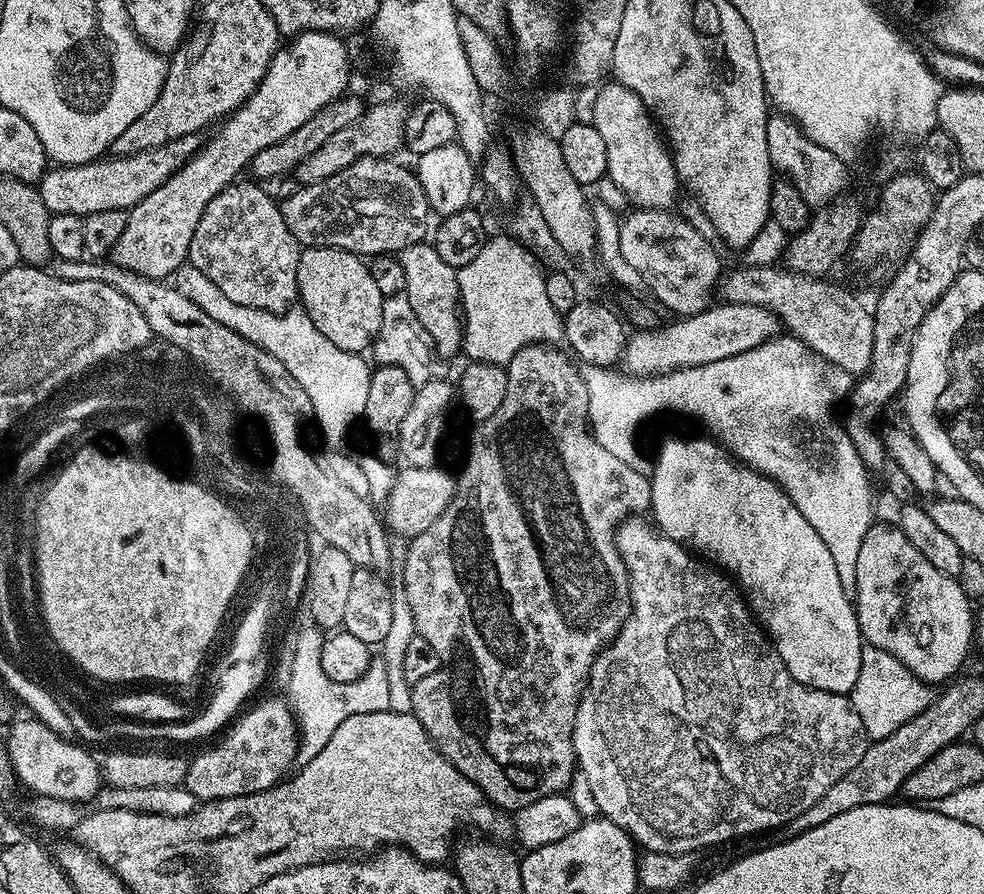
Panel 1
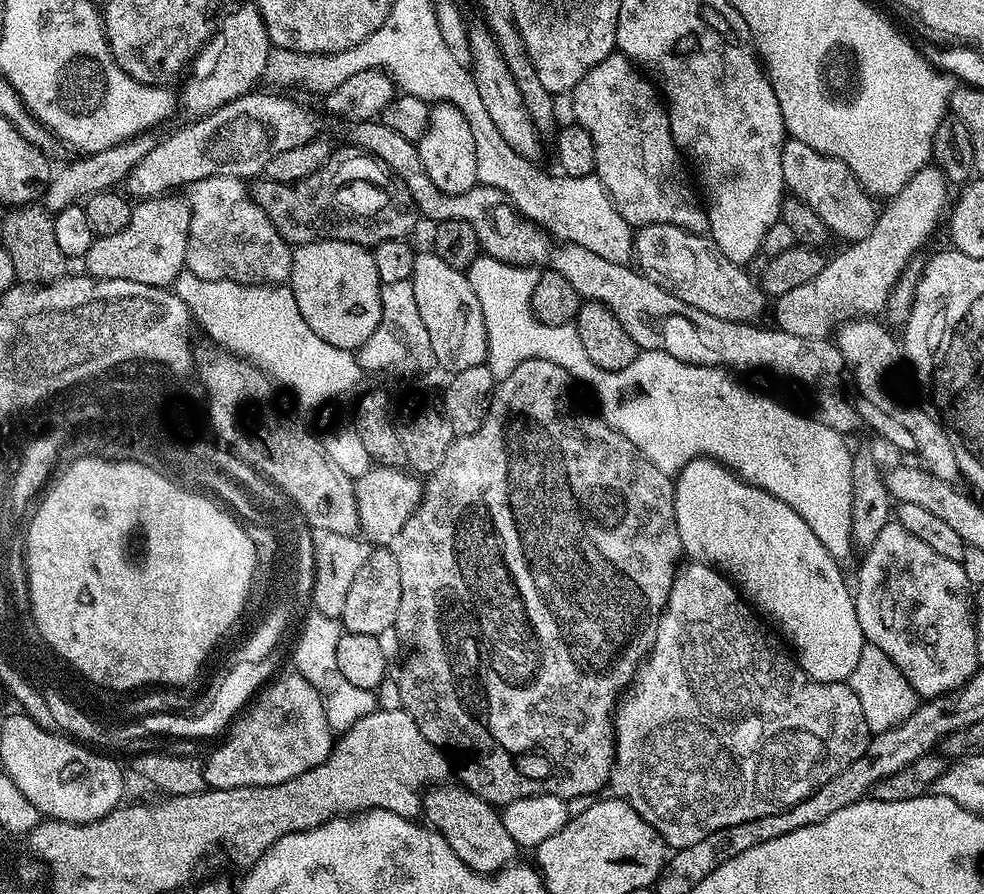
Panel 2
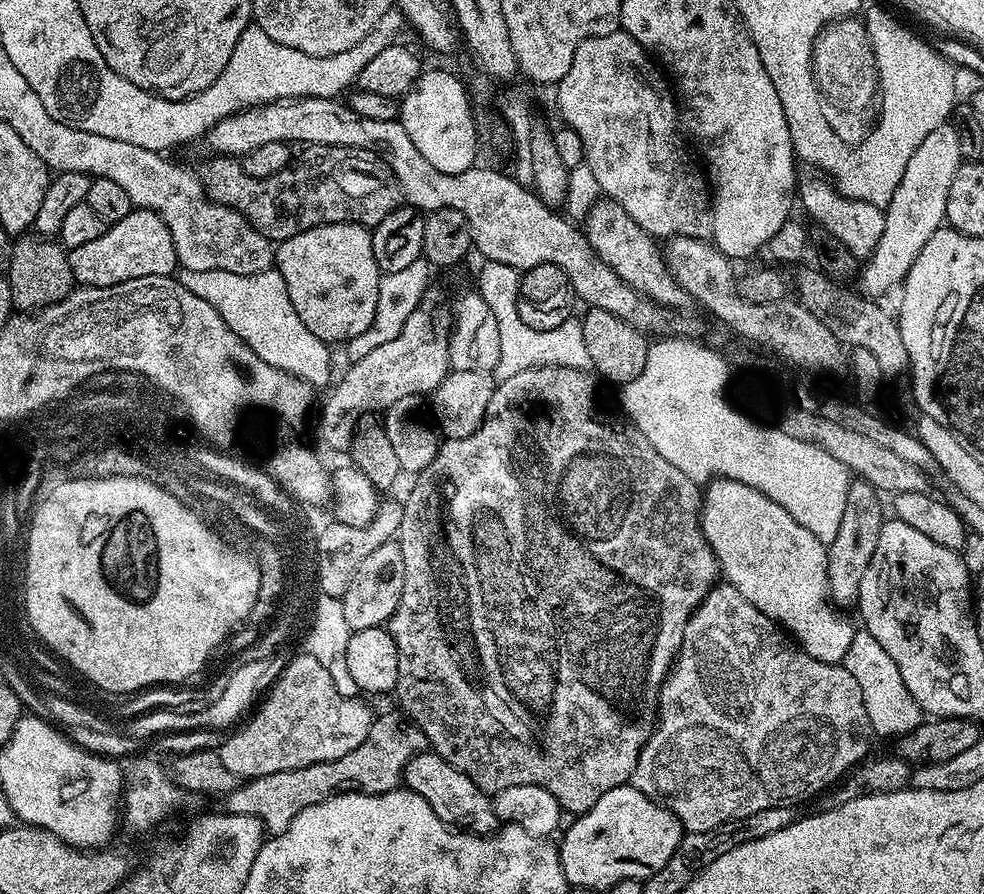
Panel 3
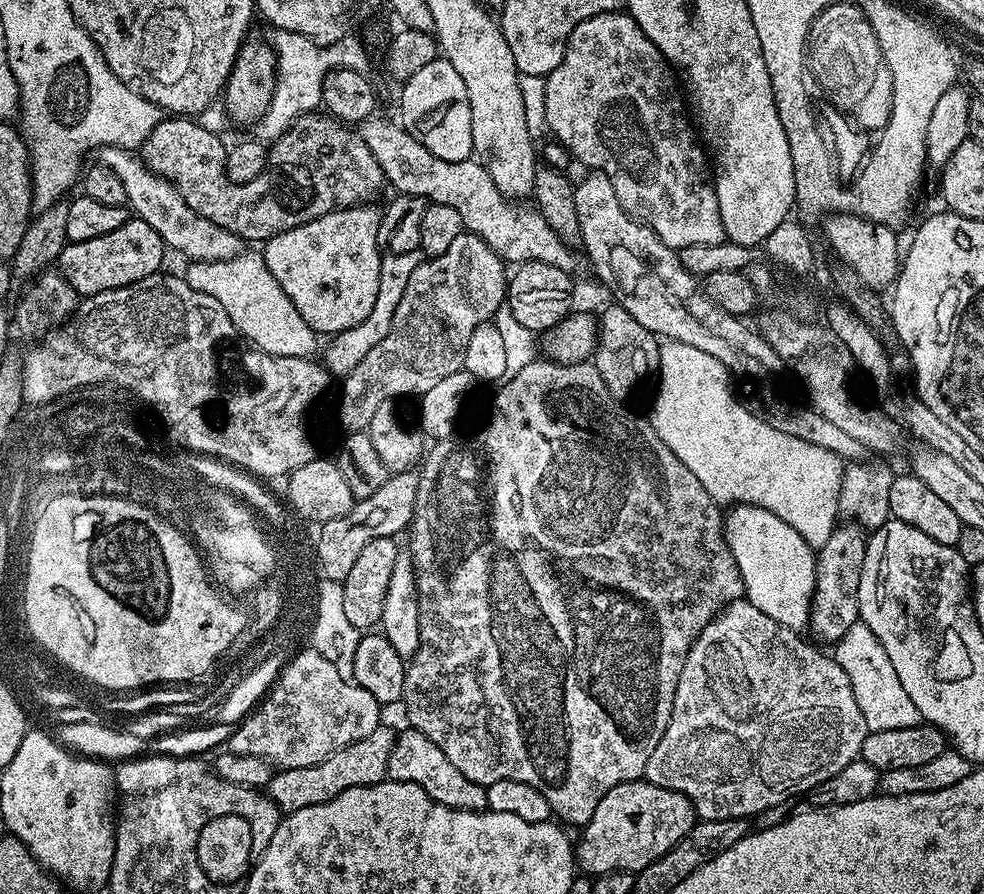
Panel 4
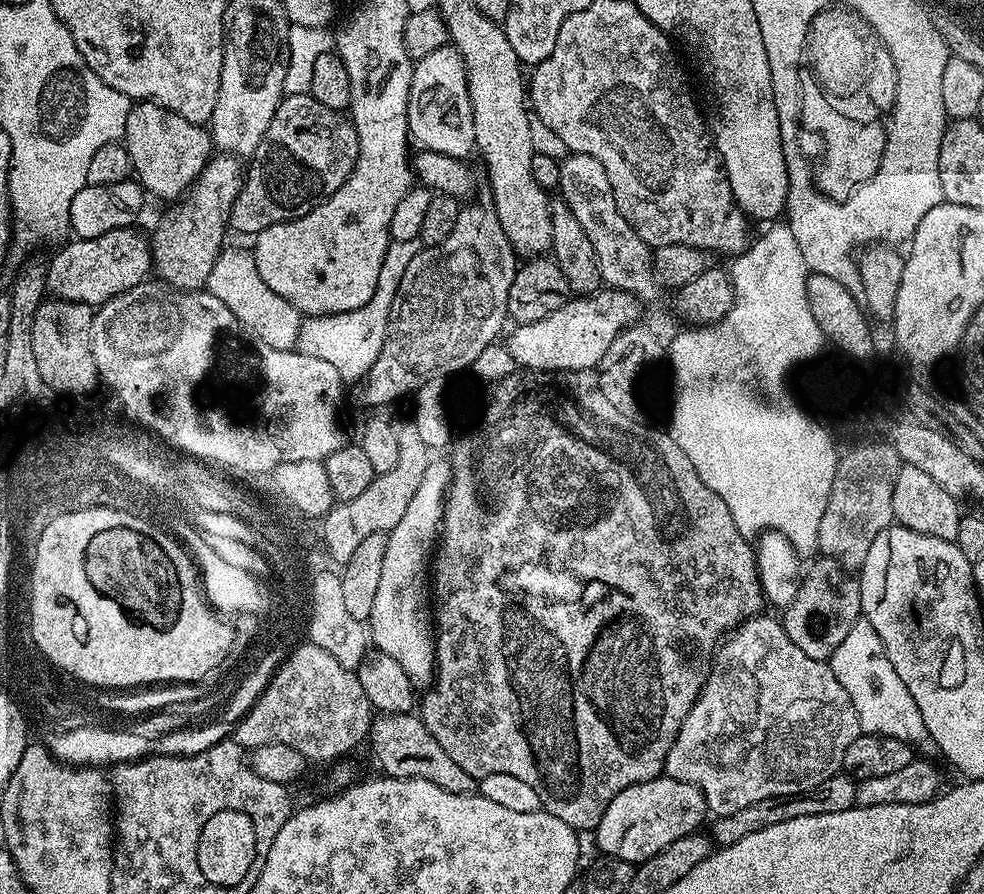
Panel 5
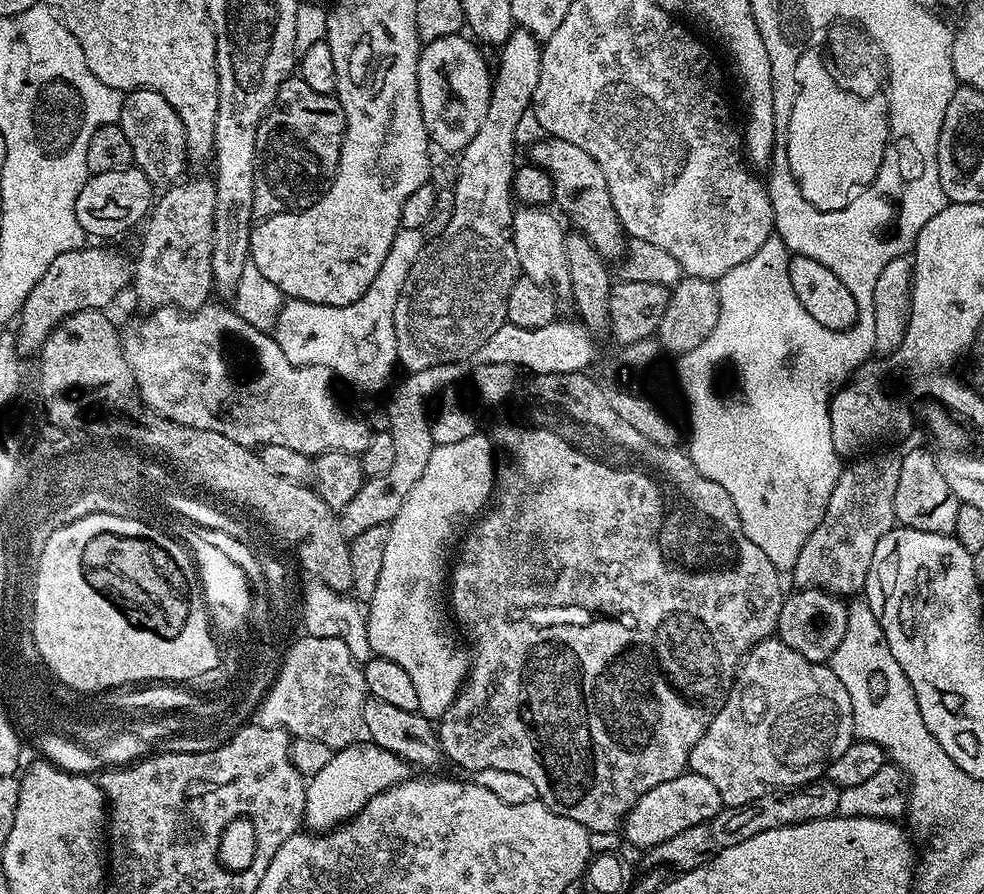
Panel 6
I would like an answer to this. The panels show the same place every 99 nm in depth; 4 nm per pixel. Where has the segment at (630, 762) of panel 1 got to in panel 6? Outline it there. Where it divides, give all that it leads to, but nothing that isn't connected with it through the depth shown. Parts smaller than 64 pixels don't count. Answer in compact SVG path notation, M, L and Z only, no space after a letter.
M769 638L758 642L741 660L724 704L690 750L688 768L715 786L725 806L737 808L754 802L754 798L762 798L767 792L796 788L821 779L828 767L846 754L855 735L850 694L846 694L846 686L838 682L838 674L834 674L831 666L810 662L798 650L790 650L786 642Z

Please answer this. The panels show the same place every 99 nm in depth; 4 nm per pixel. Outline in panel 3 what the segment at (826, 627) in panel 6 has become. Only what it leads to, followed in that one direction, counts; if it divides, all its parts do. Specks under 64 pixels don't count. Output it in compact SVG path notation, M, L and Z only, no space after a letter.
M856 478L846 490L846 511L842 513L842 522L834 542L827 545L828 550L828 594L832 603L841 610L855 605L860 599L860 580L866 574L878 546L878 534L882 530L886 513L880 505L881 493L870 482Z

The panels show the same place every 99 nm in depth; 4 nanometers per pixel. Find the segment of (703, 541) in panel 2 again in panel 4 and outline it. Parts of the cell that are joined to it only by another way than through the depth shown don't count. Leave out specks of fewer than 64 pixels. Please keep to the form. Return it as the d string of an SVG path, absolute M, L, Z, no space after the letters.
M737 504L727 513L724 536L728 539L734 562L742 574L744 596L766 618L774 618L793 630L809 627L812 618L812 599L816 593L816 552L778 514L753 504Z

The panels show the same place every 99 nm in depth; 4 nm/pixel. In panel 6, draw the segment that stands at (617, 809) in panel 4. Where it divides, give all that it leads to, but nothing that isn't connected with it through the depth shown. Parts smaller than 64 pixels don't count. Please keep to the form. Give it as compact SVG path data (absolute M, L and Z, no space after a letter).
M686 770L678 778L670 778L670 782L662 782L654 786L629 810L622 825L622 836L636 848L651 850L666 838L674 838L674 834L682 834L682 830L690 830L690 826L698 826L698 822L706 822L714 818L720 809L725 807L718 790L702 774Z

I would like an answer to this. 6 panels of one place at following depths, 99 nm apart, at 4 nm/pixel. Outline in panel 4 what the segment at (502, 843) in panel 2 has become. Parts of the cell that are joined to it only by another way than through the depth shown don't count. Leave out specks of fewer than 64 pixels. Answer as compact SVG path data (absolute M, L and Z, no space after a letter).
M415 730L407 731L401 731L397 735L396 745L390 754L388 774L391 779L417 784L419 788L426 790L426 794L430 794L434 802L447 808L467 812L483 812L488 808L485 785L470 782L470 778L466 778L466 774L462 774L462 770L458 770L458 766L454 766L454 762L450 762L450 758L446 758L446 754L442 754L442 750L438 750L438 746L434 746L434 742L426 738L426 734Z

